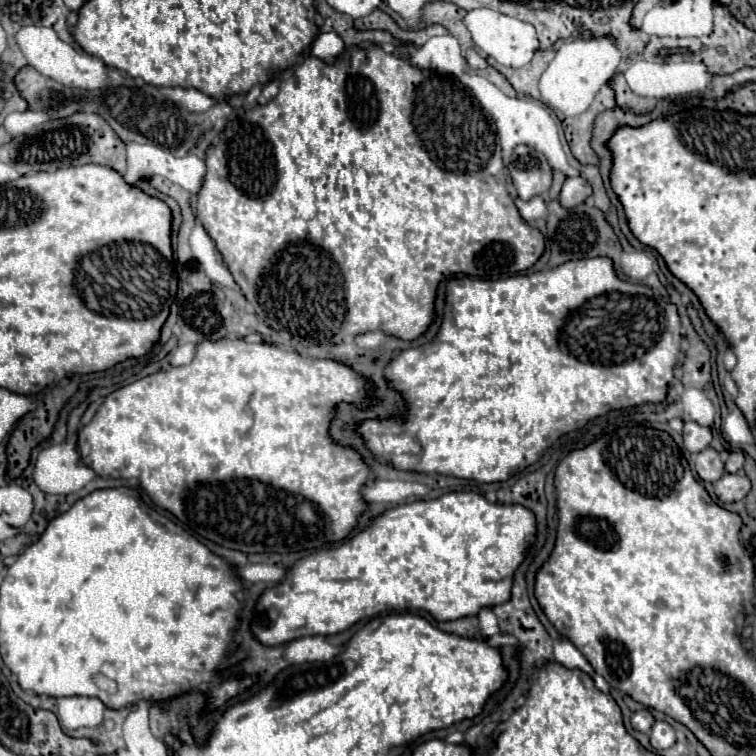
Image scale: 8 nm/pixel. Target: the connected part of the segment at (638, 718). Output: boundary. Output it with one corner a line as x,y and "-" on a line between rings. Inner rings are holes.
642,709
642,711
636,711
632,715
632,727
636,731
642,731
642,733
650,733
650,727
654,725
654,717
648,709

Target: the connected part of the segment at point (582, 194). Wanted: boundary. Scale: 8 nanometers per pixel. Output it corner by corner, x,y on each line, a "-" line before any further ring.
570,177
564,181
560,191
560,205
566,209
574,209
582,205
592,195
592,187
584,177

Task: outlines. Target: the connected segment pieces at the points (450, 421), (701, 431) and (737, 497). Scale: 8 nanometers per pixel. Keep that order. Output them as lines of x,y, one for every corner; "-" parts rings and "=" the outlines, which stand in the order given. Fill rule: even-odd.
594,257
594,259
578,259
562,263
548,271
519,274
508,279
488,281
488,279
474,279
468,275
458,275
448,279
446,285
446,305
444,305
444,319
442,327
436,333
434,341
412,347
396,355
384,369
384,379
390,387
394,387
404,399
404,417
386,417
386,419
366,419
358,425
358,433
362,435
368,451
384,465
404,469
404,471
418,471
418,473
440,473
460,479
474,479
480,483
498,483
506,481
512,475
524,469
526,465
536,463
542,453
564,433
580,429
590,419
596,419
612,409
632,407
638,403
660,403
666,399
668,385
672,383
676,355
680,351
680,319
676,307
672,303
660,301
652,289
646,285
634,285
628,281
620,281
612,269
612,261
608,257
=
686,421
684,423
684,431
682,431
682,437
684,437
684,445
690,453
700,453
702,449
706,449
712,441
712,433
708,427
702,427
694,421
=
724,473
716,483
714,483
714,493
722,503
732,503
732,501
742,501
750,491
750,481
744,473

